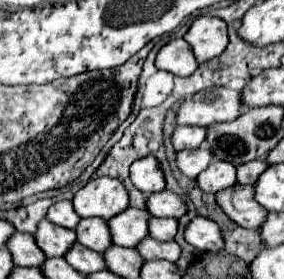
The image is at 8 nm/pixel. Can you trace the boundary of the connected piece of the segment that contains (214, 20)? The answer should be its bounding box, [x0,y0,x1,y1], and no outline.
[185,17,227,63]

